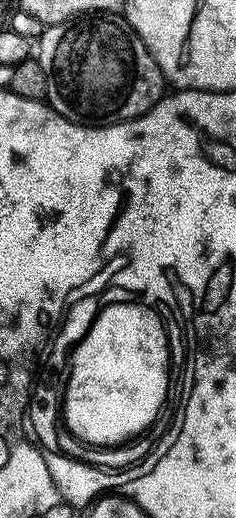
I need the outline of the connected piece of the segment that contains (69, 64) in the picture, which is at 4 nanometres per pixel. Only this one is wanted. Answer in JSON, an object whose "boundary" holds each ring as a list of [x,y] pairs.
{"boundary":[[[90,16],[85,20],[74,20],[61,26],[48,26],[36,42],[36,57],[48,76],[48,92],[45,101],[60,116],[80,126],[111,126],[127,122],[147,114],[167,93],[168,83],[158,61],[140,40],[140,36],[125,25],[105,22],[105,17]]]}

